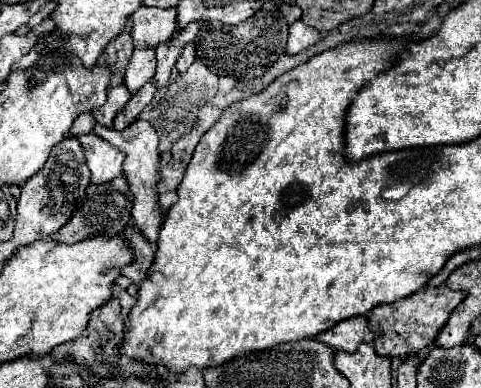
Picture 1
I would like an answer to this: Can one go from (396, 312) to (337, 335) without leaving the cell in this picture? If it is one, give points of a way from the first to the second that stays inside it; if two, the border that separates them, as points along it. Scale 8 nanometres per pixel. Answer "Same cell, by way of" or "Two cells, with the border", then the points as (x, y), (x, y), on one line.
Two cells, with the border (367, 316), (369, 327), (375, 332), (376, 335), (376, 338), (374, 338), (372, 344)

